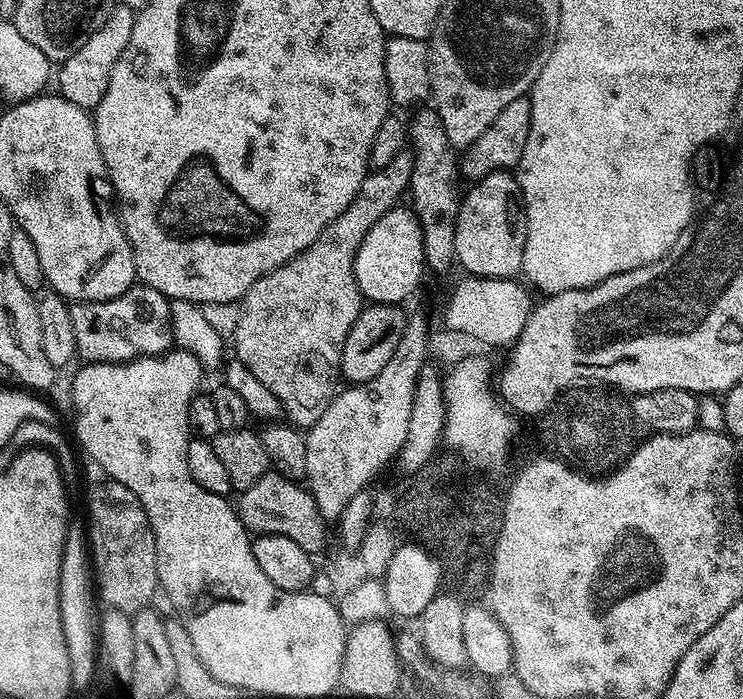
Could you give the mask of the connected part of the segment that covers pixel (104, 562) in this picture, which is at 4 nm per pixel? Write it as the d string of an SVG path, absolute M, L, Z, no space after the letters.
M105 479L104 484L96 484L88 496L88 528L86 539L92 558L94 584L98 589L101 601L108 603L109 609L118 612L135 614L149 607L153 602L152 595L157 595L160 579L158 578L158 562L156 561L156 543L150 522L146 518L146 510L130 494L128 485L116 480Z

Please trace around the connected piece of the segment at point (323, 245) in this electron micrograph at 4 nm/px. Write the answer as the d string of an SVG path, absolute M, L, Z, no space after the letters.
M400 152L392 161L381 168L372 168L365 176L362 186L358 186L358 194L354 194L354 202L322 230L322 234L309 248L302 250L294 258L290 258L282 266L278 266L270 274L258 278L254 286L245 294L240 304L238 330L234 337L236 343L235 359L242 361L246 370L266 386L269 394L276 397L283 415L297 429L311 428L318 418L322 418L322 410L330 406L332 397L338 391L338 369L342 346L346 342L346 334L354 326L362 307L360 287L354 274L354 262L358 254L358 246L362 246L362 238L370 234L370 226L382 218L391 208L401 203L400 195L409 191L412 182L412 153Z

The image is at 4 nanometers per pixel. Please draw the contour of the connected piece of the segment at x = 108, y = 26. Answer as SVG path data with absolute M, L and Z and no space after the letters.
M123 2L117 3L116 7L110 10L106 22L86 38L79 50L74 50L70 58L66 58L60 65L60 88L59 95L64 96L74 106L85 110L95 110L102 102L106 94L106 86L110 86L110 74L112 68L122 58L122 50L130 44L130 34L134 34L134 22L136 12L128 8Z

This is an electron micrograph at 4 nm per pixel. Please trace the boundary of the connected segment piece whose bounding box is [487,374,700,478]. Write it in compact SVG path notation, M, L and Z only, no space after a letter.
M582 374L577 381L557 388L548 404L535 412L517 408L492 386L487 389L487 399L492 400L492 405L498 408L498 414L506 424L514 425L514 431L506 434L506 454L516 468L526 452L534 454L537 453L534 451L545 448L548 451L545 453L557 456L565 464L593 478L615 472L624 461L632 457L632 451L639 444L656 437L681 435L685 429L695 429L700 422L695 395L673 388L629 394L623 384Z

